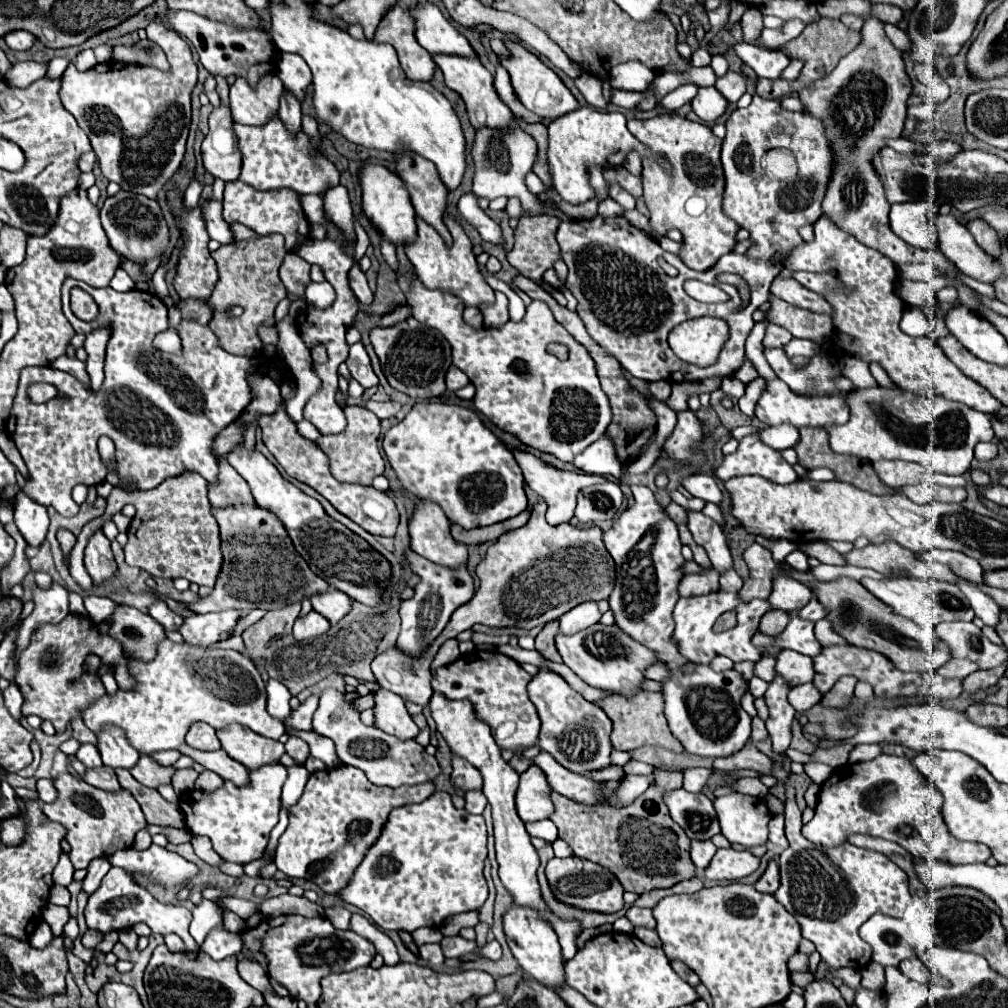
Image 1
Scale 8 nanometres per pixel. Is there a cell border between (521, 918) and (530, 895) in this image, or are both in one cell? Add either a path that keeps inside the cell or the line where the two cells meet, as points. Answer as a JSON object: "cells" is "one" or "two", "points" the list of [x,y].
{"cells":"two","points":[[514,905],[519,908],[530,908],[541,920],[546,920],[547,924],[552,926],[552,929],[554,929],[558,936],[565,962]]}

